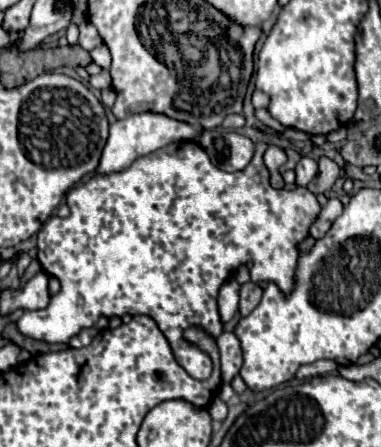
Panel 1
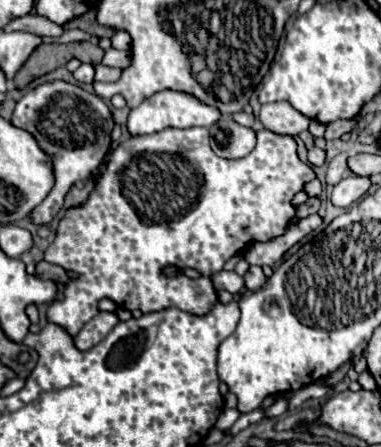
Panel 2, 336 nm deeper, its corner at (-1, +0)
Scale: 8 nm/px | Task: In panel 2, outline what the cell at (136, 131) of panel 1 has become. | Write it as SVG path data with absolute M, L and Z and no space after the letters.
M161 90L131 110L127 128L129 128L131 136L141 136L141 134L153 134L153 132L159 132L165 128L191 128L191 126L209 128L219 118L221 118L221 112L217 112L217 108L209 108L209 104L201 104L201 100L197 100L195 96L189 96L187 92Z

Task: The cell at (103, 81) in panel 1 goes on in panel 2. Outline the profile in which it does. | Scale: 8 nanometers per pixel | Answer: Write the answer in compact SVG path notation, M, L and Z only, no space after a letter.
M81 64L81 66L73 72L73 78L75 78L75 80L87 82L87 84L93 82L93 76L95 76L95 70L93 70L91 64Z

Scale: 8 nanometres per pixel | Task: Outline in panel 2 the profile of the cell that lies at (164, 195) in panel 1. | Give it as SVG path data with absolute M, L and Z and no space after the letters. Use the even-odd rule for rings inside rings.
M165 128L149 136L131 136L113 150L111 160L89 198L81 206L67 210L65 218L59 222L53 244L45 252L47 262L79 274L79 280L67 282L65 298L49 306L49 322L63 326L75 336L83 324L99 312L97 302L105 296L113 298L125 310L141 310L143 314L169 306L205 314L217 302L211 276L221 272L223 264L233 254L249 248L253 242L267 242L269 238L285 234L289 220L295 214L291 198L313 178L315 172L311 166L297 156L295 140L269 132L267 128L257 132L257 146L239 160L219 158L209 146L205 128ZM119 172L127 172L127 186L121 184ZM131 202L141 202L141 212L133 210ZM167 264L195 268L201 272L201 278L191 280L185 274L169 278L161 272Z

